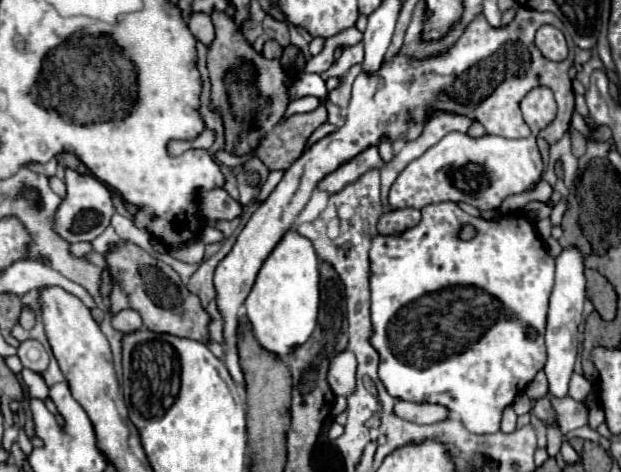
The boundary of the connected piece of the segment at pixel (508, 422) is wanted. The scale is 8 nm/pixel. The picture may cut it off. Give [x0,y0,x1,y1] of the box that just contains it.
[501,406,517,432]

